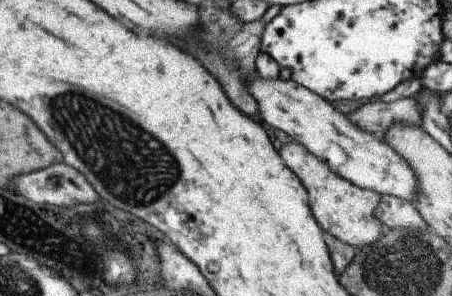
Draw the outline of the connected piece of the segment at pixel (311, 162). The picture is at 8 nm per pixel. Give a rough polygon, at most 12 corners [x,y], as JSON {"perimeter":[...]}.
{"perimeter":[[302,144],[279,156],[309,190],[319,226],[355,246],[375,242],[381,195],[333,172]]}

